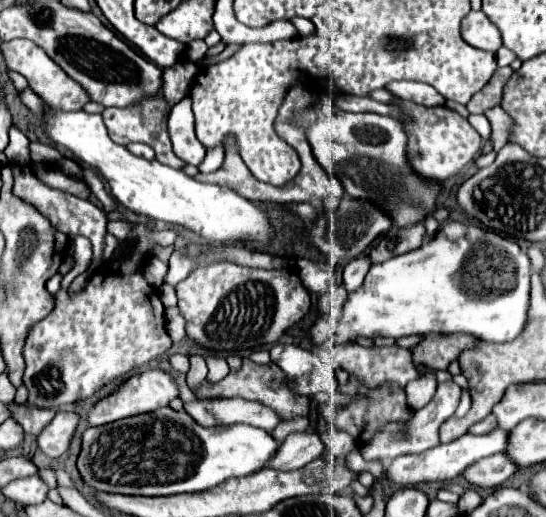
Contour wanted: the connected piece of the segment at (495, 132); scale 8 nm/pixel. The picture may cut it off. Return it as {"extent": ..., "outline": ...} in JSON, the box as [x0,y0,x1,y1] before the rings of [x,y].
{"extent":[486,106,512,150],"outline":[[[500,106],[492,108],[486,112],[486,118],[490,120],[492,126],[492,140],[494,140],[494,150],[500,150],[504,144],[508,144],[510,140],[510,132],[512,132],[512,120],[506,114],[506,110],[502,110]]]}

